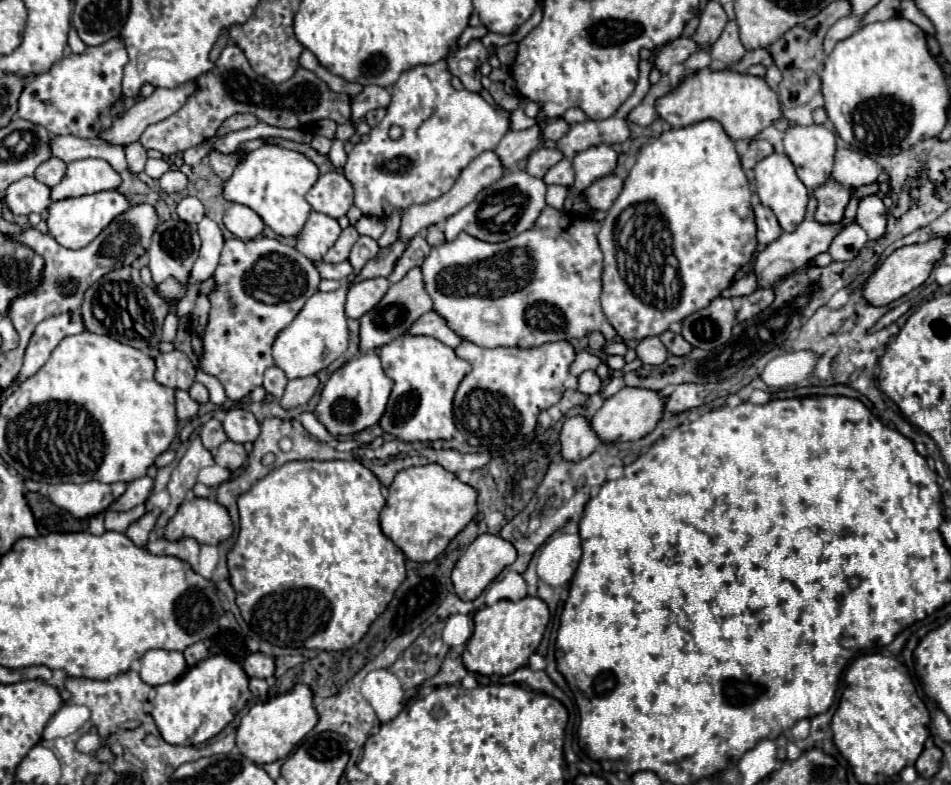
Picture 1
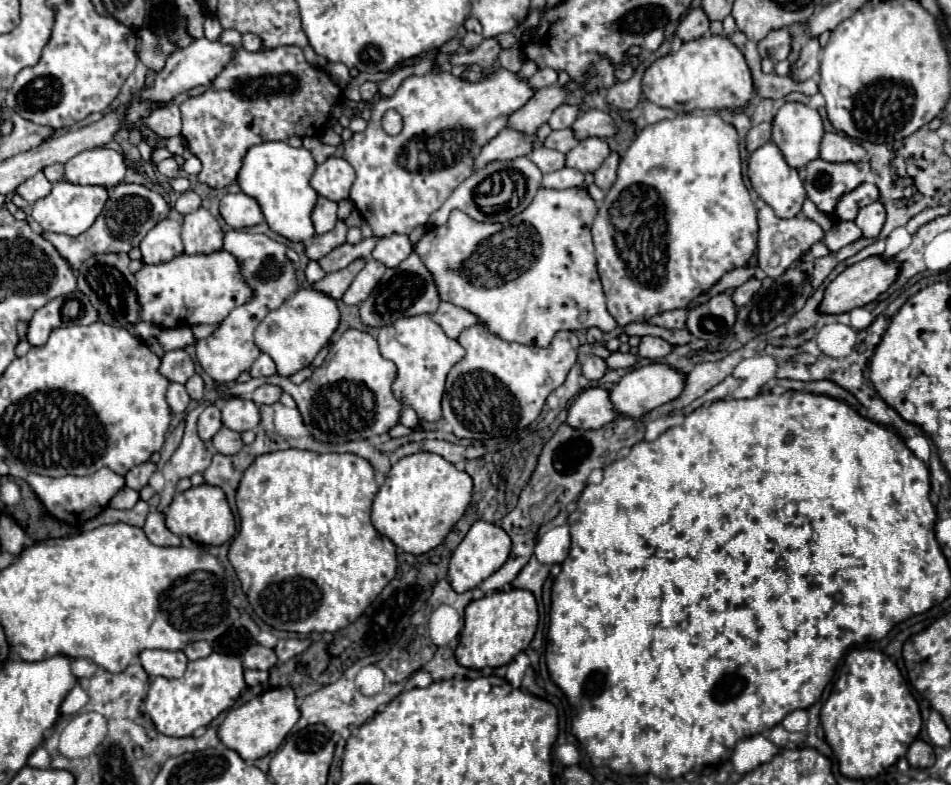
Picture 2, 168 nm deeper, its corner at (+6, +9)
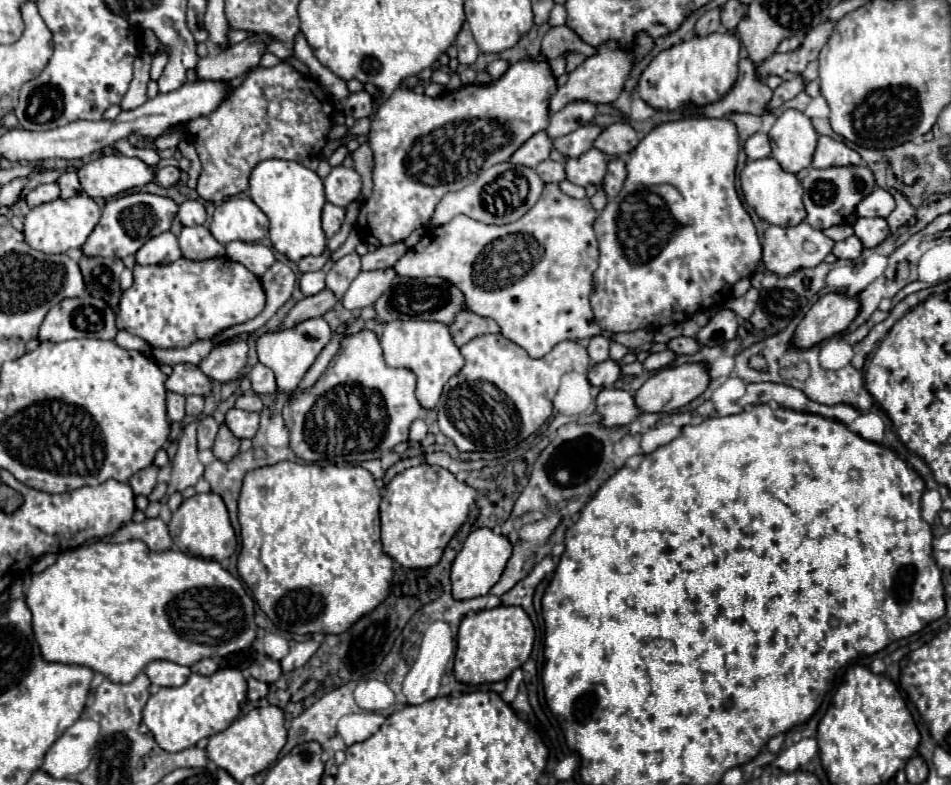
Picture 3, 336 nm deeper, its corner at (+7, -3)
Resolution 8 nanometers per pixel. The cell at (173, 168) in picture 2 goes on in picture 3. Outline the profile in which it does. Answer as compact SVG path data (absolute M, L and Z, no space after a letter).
M163 167L163 169L157 169L157 183L161 187L173 187L179 183L179 169L177 167Z

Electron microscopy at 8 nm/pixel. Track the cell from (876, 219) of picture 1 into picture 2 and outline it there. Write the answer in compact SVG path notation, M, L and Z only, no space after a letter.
M880 201L862 207L856 217L856 225L862 229L864 237L878 237L884 221L886 221L886 209Z

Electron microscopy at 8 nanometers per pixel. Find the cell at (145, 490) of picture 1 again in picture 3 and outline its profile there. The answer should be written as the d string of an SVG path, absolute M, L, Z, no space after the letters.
M151 465L151 467L135 473L135 475L129 479L129 485L131 485L133 493L147 497L147 495L153 491L155 483L157 483L157 471L159 471L159 469L157 469L155 465Z

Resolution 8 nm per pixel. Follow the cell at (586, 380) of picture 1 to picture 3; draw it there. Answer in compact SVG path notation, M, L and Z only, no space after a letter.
M607 359L605 363L593 365L593 367L589 369L589 373L587 373L587 379L589 379L589 383L591 383L593 387L603 389L603 387L613 387L615 381L619 379L619 375L621 375L621 373L619 373L619 365L617 365L615 361Z

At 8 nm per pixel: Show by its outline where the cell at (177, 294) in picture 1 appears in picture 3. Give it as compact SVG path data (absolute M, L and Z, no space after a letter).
M185 257L169 265L135 265L133 285L123 291L117 329L145 339L157 349L187 347L199 339L211 339L221 329L245 323L265 309L261 281L241 263L229 257L189 261Z

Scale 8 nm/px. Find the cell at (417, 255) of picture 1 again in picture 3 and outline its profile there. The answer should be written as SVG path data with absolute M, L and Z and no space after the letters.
M395 243L389 247L379 247L373 253L367 253L361 257L363 263L363 271L375 271L375 269L391 269L395 267L397 259L401 259L405 255L409 247L405 243Z

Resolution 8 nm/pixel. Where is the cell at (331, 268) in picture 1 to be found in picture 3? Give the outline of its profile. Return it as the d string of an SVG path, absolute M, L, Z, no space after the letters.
M357 253L341 257L333 263L331 271L327 273L327 287L341 299L349 289L351 281L361 273L361 257Z

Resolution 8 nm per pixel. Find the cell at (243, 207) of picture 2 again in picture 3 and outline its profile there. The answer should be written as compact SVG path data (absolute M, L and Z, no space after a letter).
M249 197L227 199L213 213L211 233L219 243L259 241L267 229L265 213Z

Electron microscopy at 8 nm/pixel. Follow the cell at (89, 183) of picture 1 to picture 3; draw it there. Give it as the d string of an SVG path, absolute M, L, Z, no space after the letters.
M103 155L85 163L79 171L81 191L93 199L115 197L127 189L141 187L153 179L153 169L141 159L125 155Z

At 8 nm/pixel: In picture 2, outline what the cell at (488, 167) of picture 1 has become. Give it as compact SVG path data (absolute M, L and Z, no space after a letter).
M506 127L506 131L500 131L498 137L494 137L486 147L482 147L478 159L474 161L474 167L484 167L490 161L510 161L522 155L532 153L532 139L512 127Z

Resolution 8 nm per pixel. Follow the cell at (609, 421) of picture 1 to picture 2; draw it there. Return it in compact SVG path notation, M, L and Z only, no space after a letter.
M650 363L646 367L634 369L626 373L612 389L610 389L610 401L614 403L614 409L628 417L642 417L650 409L664 405L672 399L676 399L686 387L686 375L666 363Z

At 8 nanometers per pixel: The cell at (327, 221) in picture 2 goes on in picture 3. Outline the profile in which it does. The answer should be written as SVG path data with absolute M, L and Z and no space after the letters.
M325 203L321 223L323 223L323 231L325 231L325 237L327 237L327 239L331 239L331 237L339 231L343 219L345 219L345 209L343 209L343 207Z

